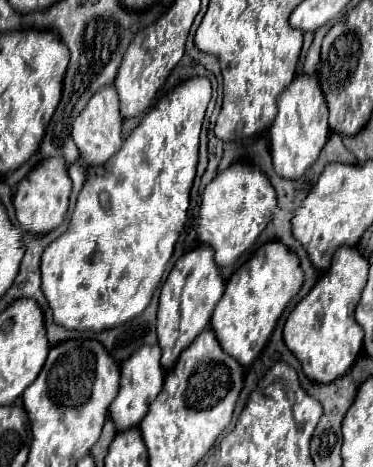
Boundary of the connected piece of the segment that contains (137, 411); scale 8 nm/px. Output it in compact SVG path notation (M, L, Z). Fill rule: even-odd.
M143 346L137 352L133 352L123 364L121 364L121 388L117 398L111 402L109 412L117 426L117 430L127 430L131 426L139 426L143 416L147 414L149 404L155 400L155 396L161 392L165 370L161 368L161 348L155 346Z

